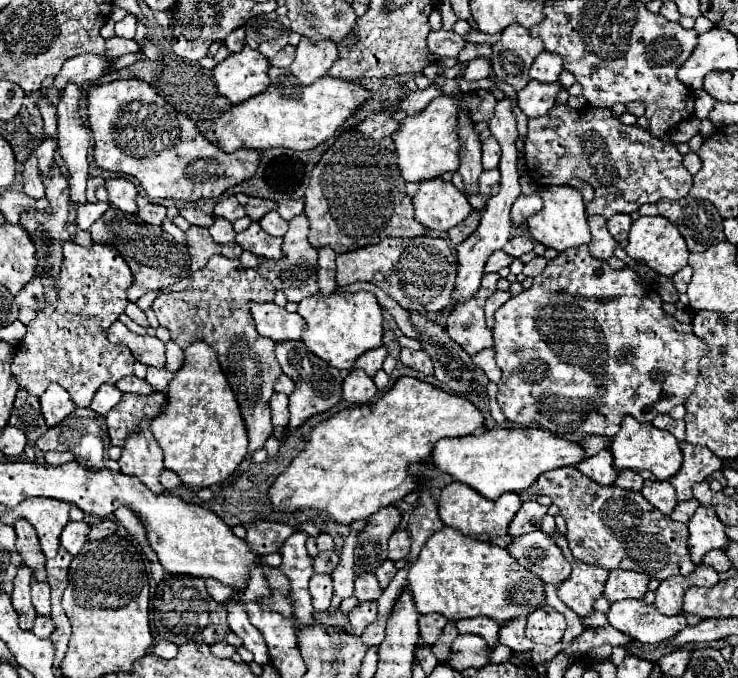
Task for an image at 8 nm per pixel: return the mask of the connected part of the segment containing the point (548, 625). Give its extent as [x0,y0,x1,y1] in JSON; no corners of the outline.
[527,606,565,646]

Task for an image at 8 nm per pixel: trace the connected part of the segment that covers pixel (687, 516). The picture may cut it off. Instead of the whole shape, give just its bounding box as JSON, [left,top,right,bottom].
[671,498,699,524]

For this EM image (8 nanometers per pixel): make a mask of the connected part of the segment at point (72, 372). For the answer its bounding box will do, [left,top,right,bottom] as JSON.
[11,242,133,416]

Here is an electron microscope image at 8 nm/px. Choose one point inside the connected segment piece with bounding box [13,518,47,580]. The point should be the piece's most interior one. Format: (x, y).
(28, 546)

